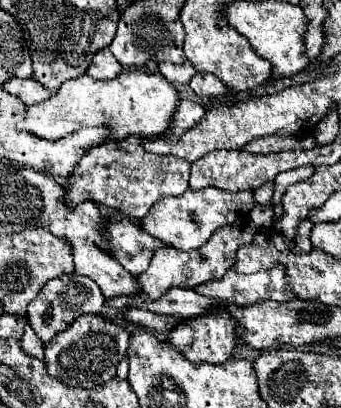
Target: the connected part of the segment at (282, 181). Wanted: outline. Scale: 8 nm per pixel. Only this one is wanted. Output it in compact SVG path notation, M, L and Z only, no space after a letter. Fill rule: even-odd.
M315 167L312 169L298 169L298 171L288 171L280 173L274 180L274 196L272 196L272 204L274 204L274 218L282 214L282 206L280 206L280 198L286 192L286 189L295 183L306 180L312 176Z

